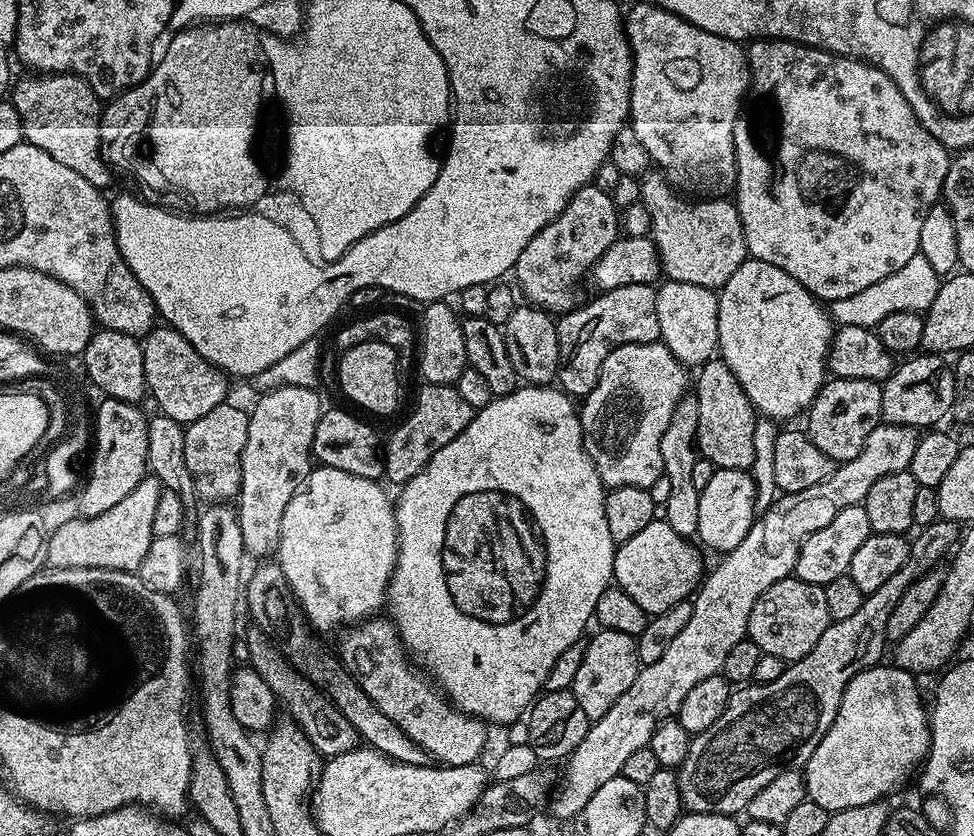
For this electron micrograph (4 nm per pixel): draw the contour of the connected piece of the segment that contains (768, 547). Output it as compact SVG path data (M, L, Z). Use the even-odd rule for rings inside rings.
M881 422L874 430L870 430L870 438L866 438L866 446L862 446L862 454L858 454L858 458L837 463L830 478L818 482L818 486L810 486L810 490L781 495L763 514L757 515L746 538L742 538L742 542L738 542L734 550L723 553L719 559L720 565L713 572L711 569L706 579L699 585L692 600L690 622L686 622L686 627L679 632L678 638L670 642L666 654L662 654L658 662L650 662L641 667L633 684L630 685L630 690L626 690L626 694L622 694L622 698L618 698L618 702L614 702L614 706L610 706L606 714L602 714L602 718L589 723L586 738L582 738L582 742L578 742L578 746L563 761L564 777L561 780L559 777L558 787L550 800L550 809L552 808L553 814L558 819L568 820L571 816L579 817L590 798L593 798L602 786L615 781L620 776L622 762L626 762L630 754L648 747L652 732L658 727L660 721L675 717L679 713L682 698L686 698L686 694L690 694L690 690L694 690L694 686L698 686L702 678L719 676L723 673L726 654L730 654L730 650L734 650L734 646L738 646L738 642L747 637L748 619L750 610L754 610L754 602L758 602L758 598L766 594L766 590L770 590L774 582L785 580L787 576L795 573L798 552L804 539L814 534L814 530L822 530L822 526L830 526L834 514L846 510L846 506L863 504L870 486L874 486L878 478L886 478L886 474L908 471L910 458L914 458L914 449L919 441L917 429Z

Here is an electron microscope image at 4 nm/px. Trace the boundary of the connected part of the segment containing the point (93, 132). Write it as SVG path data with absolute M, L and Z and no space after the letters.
M71 72L24 75L28 76L17 84L15 81L10 99L22 120L25 141L38 146L38 150L46 150L62 166L70 166L70 170L82 174L90 186L107 189L114 172L100 150L101 97L94 94L83 76Z

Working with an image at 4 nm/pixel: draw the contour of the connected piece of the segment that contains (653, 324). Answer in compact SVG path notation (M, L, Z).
M651 284L618 286L618 290L600 292L589 304L581 303L571 312L563 313L556 325L559 387L573 398L588 396L602 374L602 362L606 362L613 348L657 343L660 332L656 294L657 289Z

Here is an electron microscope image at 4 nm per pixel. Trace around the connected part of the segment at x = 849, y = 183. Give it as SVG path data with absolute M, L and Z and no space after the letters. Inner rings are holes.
M753 40L747 45L748 74L750 88L757 92L756 105L752 108L752 120L748 114L741 115L736 121L734 130L734 146L736 147L736 186L734 203L742 218L742 230L746 238L748 255L753 260L770 262L770 266L778 266L778 270L786 270L790 278L815 296L821 302L831 302L850 298L850 294L862 294L866 286L874 286L874 282L882 282L882 278L890 278L910 258L918 255L920 247L918 238L922 231L922 222L928 211L941 199L944 179L950 163L949 149L945 148L912 110L906 98L902 98L902 90L894 86L894 82L881 70L862 60L853 60L850 56L837 56L835 52L824 52L821 48L809 48L807 44L795 44L792 40Z

